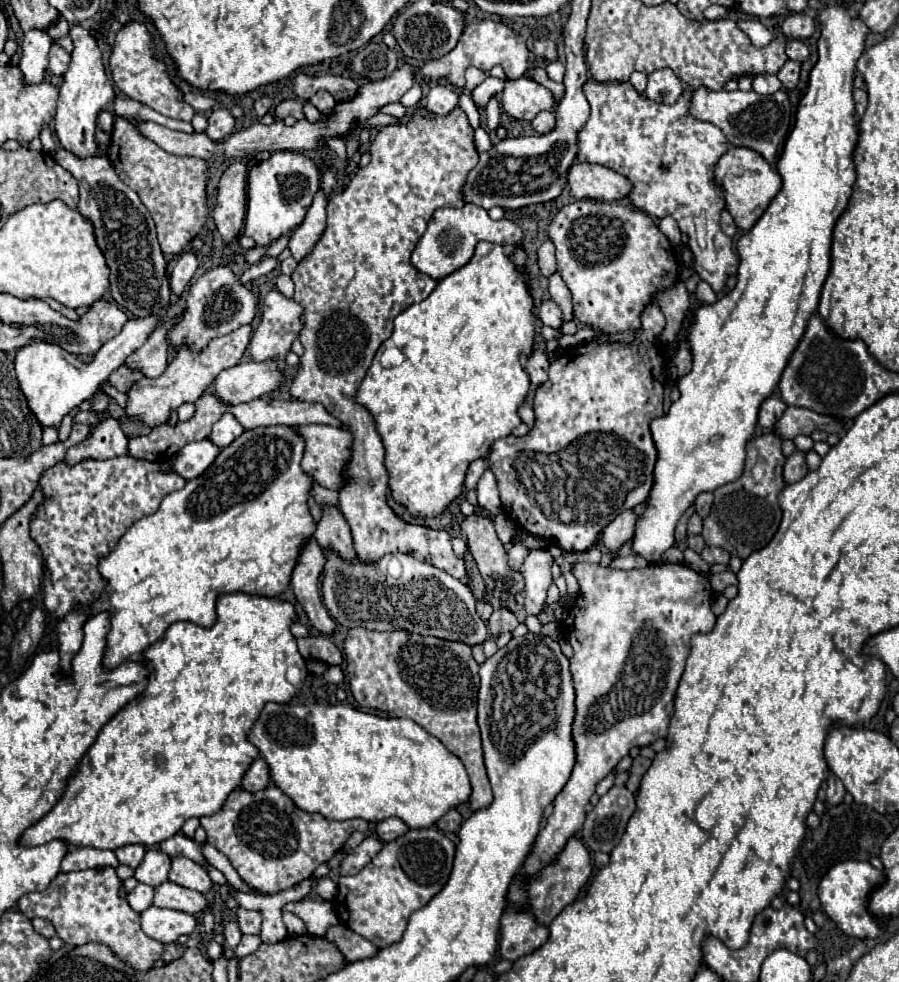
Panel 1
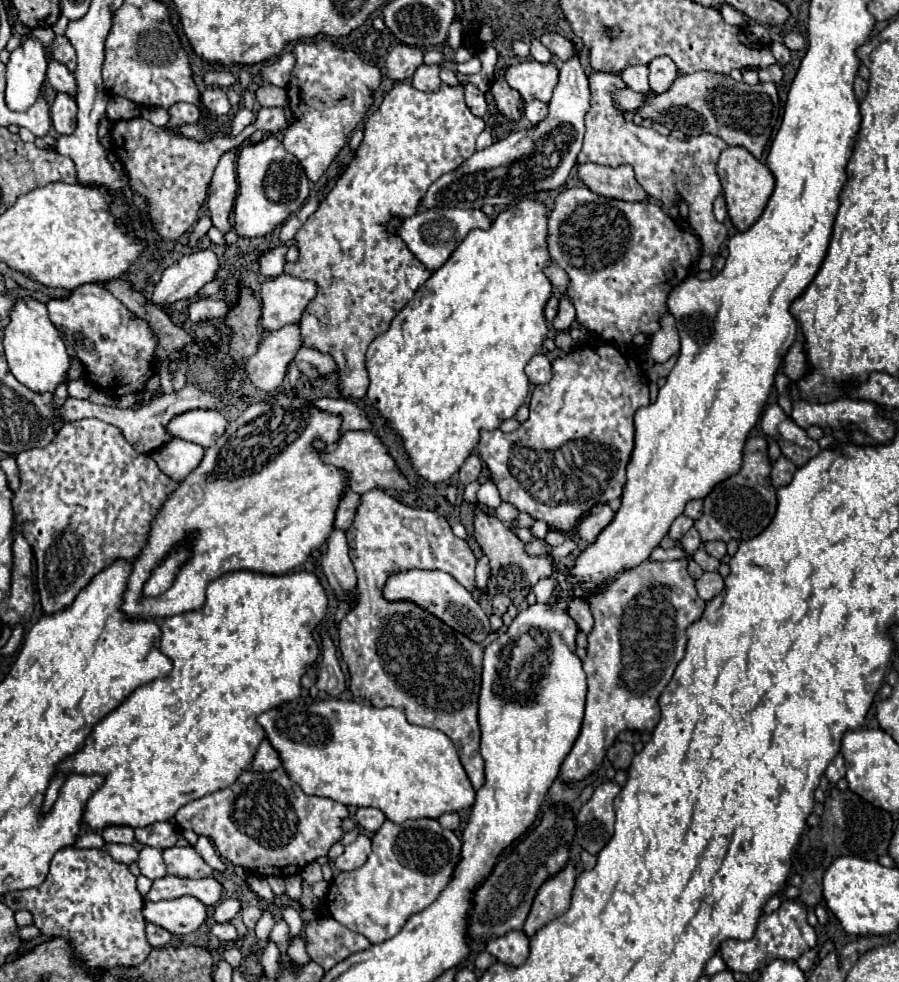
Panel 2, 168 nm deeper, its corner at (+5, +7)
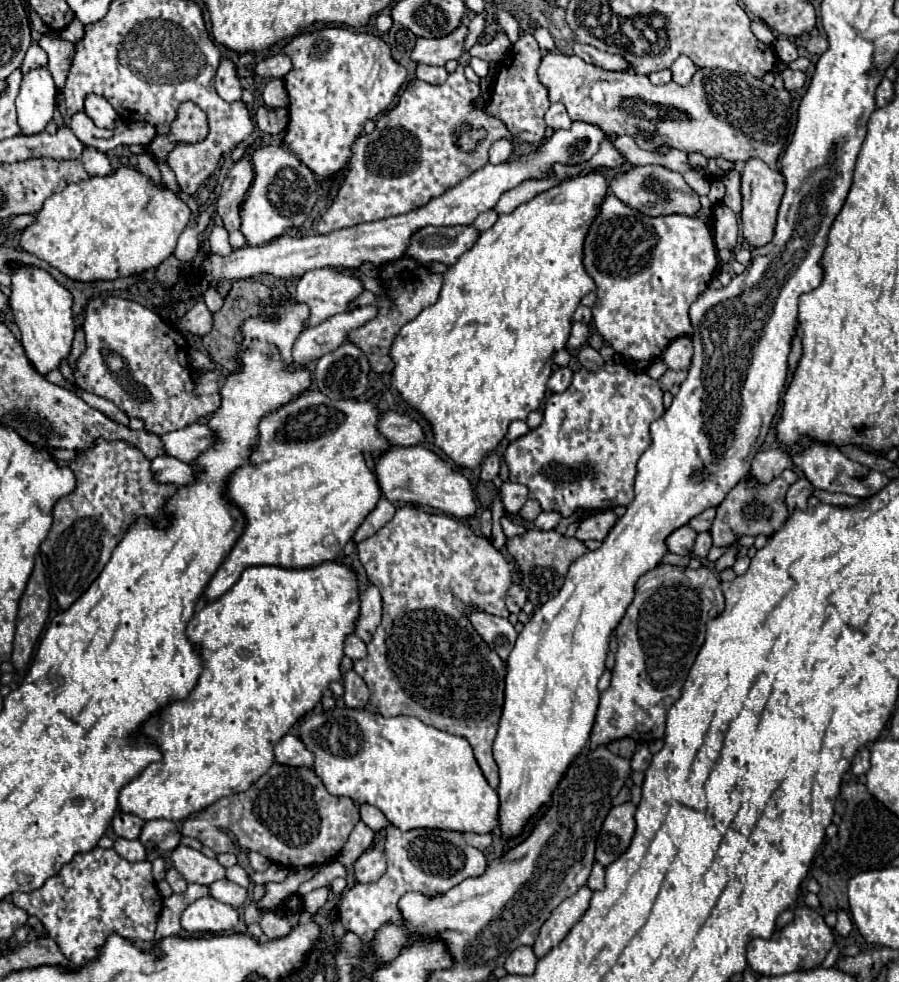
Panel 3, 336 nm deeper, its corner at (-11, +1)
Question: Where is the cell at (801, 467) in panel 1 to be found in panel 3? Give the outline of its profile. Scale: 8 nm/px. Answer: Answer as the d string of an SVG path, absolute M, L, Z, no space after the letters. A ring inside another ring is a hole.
M800 478L794 486L790 486L788 494L786 494L786 506L788 510L804 510L806 502L812 494L812 484L806 478Z

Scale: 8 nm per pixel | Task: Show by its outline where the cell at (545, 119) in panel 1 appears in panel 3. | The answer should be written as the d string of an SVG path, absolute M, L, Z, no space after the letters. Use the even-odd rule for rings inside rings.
M552 104L546 112L546 124L554 130L562 130L562 128L568 128L572 124L568 112L566 112L566 106L564 104Z

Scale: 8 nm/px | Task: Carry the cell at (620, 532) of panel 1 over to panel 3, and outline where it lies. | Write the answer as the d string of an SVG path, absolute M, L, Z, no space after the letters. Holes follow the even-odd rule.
M604 510L604 512L594 512L590 516L586 516L578 530L576 530L576 538L580 540L598 540L602 542L608 536L608 530L612 530L612 526L616 524L616 516L612 510Z

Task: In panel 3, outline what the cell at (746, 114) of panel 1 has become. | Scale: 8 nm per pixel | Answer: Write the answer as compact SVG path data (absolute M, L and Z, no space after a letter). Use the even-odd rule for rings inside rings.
M548 52L544 54L542 64L538 68L538 78L548 88L550 102L562 102L574 122L594 124L606 134L632 136L638 148L650 152L668 146L686 154L700 152L706 158L720 156L730 162L748 162L750 158L760 158L774 170L790 134L788 90L776 90L774 86L764 84L760 78L752 74L738 74L718 68L698 68L688 86L680 86L672 80L662 86L652 86L648 76L636 74L632 70L610 72L592 66L574 54Z

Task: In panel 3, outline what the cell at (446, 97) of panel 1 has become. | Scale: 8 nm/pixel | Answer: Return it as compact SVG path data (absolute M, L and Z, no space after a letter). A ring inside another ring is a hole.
M418 64L418 68L416 68L416 76L418 76L418 80L432 82L432 84L440 84L440 82L444 82L444 78L448 76L448 72L446 72L446 68L444 68L444 66Z

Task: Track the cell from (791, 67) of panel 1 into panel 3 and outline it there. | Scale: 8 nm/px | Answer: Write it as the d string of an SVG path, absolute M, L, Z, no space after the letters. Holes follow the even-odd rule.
M778 36L778 38L772 42L772 48L774 48L776 56L778 56L782 62L794 62L794 60L798 58L796 44L790 42L786 36Z

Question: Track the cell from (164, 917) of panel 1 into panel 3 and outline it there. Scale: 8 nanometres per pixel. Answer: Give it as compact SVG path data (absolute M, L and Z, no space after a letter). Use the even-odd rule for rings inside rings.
M212 896L198 898L192 902L184 914L182 914L182 928L186 932L230 932L240 920L240 914L236 918L236 908L218 902Z

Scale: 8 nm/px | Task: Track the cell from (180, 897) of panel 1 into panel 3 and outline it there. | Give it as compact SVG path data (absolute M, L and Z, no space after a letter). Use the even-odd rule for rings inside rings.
M222 878L220 882L214 882L210 886L210 896L214 896L216 900L220 900L224 904L240 908L248 898L248 890L230 882L230 880L226 880L226 878Z

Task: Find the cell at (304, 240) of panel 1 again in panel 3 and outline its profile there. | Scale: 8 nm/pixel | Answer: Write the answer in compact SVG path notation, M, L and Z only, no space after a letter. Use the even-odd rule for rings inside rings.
M340 26L302 32L282 46L282 54L292 60L292 70L284 76L284 88L288 94L288 126L284 130L284 144L312 172L338 172L346 166L352 142L362 134L364 122L368 118L376 118L394 100L406 80L406 70L392 58L390 46L382 38Z

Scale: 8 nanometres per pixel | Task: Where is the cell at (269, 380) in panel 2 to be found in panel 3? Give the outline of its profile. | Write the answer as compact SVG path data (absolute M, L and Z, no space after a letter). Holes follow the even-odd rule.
M360 306L344 314L336 314L328 320L324 320L318 326L306 328L298 340L294 342L294 364L296 366L306 366L312 360L322 358L324 354L336 350L348 340L348 334L354 328L364 326L378 314L378 306Z

